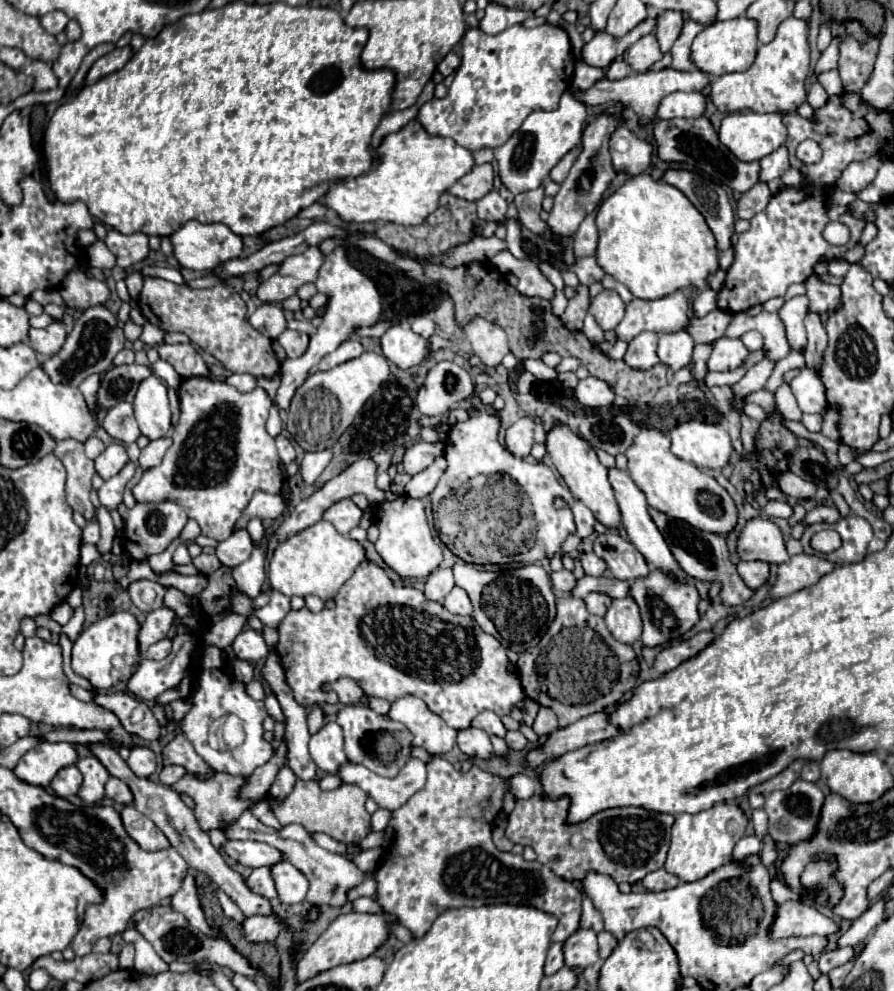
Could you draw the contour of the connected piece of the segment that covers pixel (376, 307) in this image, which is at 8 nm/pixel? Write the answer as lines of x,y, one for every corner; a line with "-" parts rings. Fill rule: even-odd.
338,245
324,261
324,265
320,267
320,275
316,279
316,287
320,293
326,293
330,295
330,301
328,301
328,307
326,307
326,313
322,317
322,323
318,325
318,329
310,335
310,345
306,349
306,353
298,359
286,359
282,363
282,385
276,393
276,405
280,409
288,409
292,397
294,397
294,391
306,381
310,369
314,365
318,365
318,361
332,353
340,343
344,343
348,337
354,335
354,331
358,327
372,327
380,321
380,313
382,313
382,305
380,305
380,293
376,289
376,285
364,277
358,269
354,269
348,259
346,259
346,247
344,245

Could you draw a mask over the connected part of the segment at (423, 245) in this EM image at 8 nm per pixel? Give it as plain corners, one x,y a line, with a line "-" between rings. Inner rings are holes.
444,193
440,197
438,209
430,215
430,223
422,223
418,227
406,227
406,225
396,225
396,223
386,223
384,227
380,227
376,231
376,237
380,237
382,241
386,241
388,245
414,255
414,257
426,257
426,255
440,255
444,251
448,251
454,245
460,245
464,241
468,241
472,237
472,229
474,229
474,221
476,221
476,203
464,201
454,197
452,193

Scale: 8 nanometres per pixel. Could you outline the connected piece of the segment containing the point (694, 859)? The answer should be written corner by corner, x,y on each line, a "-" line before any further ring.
718,803
712,809
696,815
690,813
678,815
672,827
672,843
664,869
668,873
678,875
682,881
696,881
706,877
710,871
730,861
732,849
744,837
746,825
748,817
744,815
744,811
738,805
728,805
728,803

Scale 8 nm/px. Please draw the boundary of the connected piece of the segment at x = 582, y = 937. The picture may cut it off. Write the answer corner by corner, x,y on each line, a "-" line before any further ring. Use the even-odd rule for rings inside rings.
578,929
564,941
564,961
568,967
588,967
598,959
598,943
592,929

